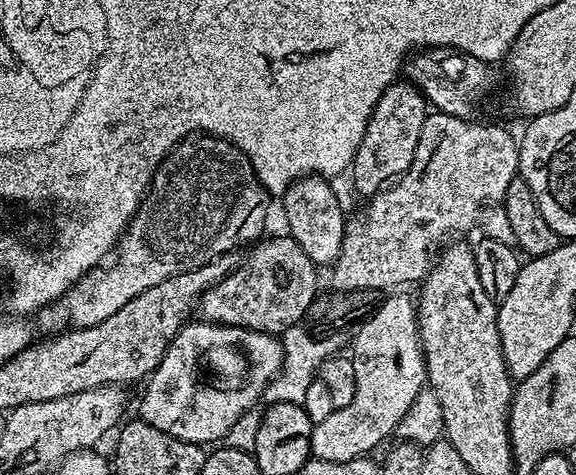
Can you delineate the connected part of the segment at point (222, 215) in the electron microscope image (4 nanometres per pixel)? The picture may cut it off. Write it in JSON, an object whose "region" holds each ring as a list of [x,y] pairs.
{"region":[[[206,133],[184,139],[178,150],[164,157],[158,169],[152,173],[149,190],[119,238],[117,254],[106,265],[92,268],[67,288],[61,301],[54,304],[56,317],[68,319],[72,328],[92,327],[105,321],[105,317],[113,317],[121,305],[129,305],[137,293],[145,293],[145,289],[153,289],[153,285],[161,285],[161,281],[169,277],[201,269],[201,265],[211,263],[214,259],[238,252],[238,247],[246,248],[254,244],[264,234],[262,231],[267,223],[267,202],[267,190],[259,184],[251,162],[234,142]]]}

